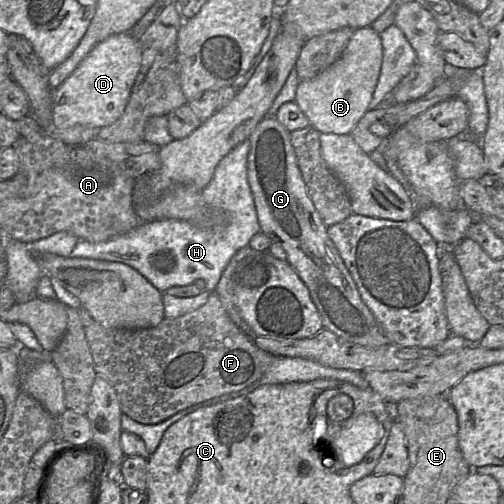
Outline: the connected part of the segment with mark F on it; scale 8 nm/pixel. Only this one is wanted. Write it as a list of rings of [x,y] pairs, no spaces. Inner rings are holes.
[[[215,291],[210,293],[208,300],[200,308],[183,314],[177,318],[164,318],[159,325],[147,329],[105,328],[96,322],[85,308],[79,307],[78,310],[87,343],[93,357],[93,364],[96,373],[109,381],[115,389],[122,413],[142,424],[157,424],[194,404],[204,402],[221,395],[238,392],[259,380],[270,367],[270,365],[274,362],[275,355],[260,349],[254,342],[253,338],[245,335],[231,320]]]

